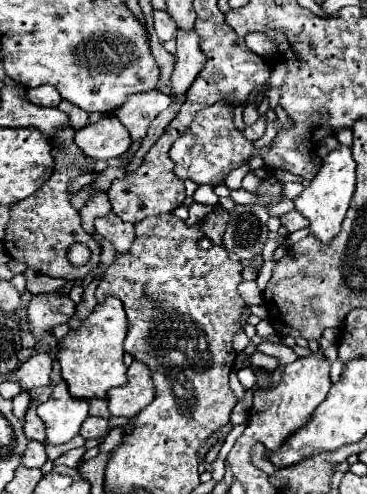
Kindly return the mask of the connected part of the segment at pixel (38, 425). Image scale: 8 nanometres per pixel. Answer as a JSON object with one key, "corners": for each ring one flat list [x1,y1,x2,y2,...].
{"corners":[[29,406,29,410,27,410,27,416,25,416,25,436,29,440,45,442,45,426,43,426,41,418,37,418,35,406]]}

